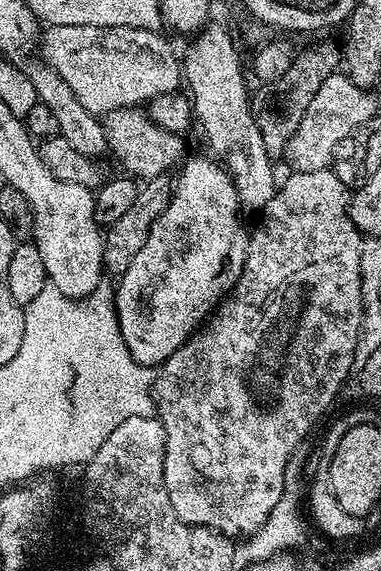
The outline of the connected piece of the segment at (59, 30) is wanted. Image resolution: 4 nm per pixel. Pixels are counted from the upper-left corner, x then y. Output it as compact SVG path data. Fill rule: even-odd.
M51 25L41 34L40 56L72 87L76 99L80 99L88 111L105 115L117 109L145 106L155 97L179 88L183 70L162 35L140 27Z

